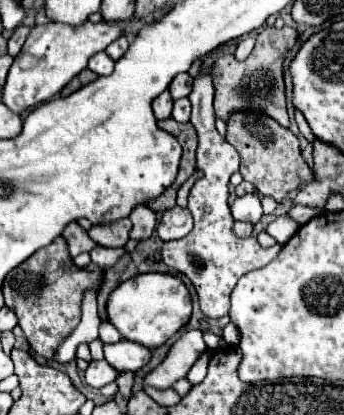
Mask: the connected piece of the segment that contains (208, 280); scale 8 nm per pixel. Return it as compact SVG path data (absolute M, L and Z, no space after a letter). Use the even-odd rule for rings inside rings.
M200 73L194 81L194 89L188 97L192 101L192 119L190 123L194 125L198 133L198 151L196 151L196 167L204 171L202 179L198 179L188 195L188 211L194 217L194 229L176 241L168 241L162 245L162 261L184 273L200 299L202 313L210 319L218 319L228 315L230 309L230 293L236 287L238 279L254 269L260 269L268 265L276 253L282 249L282 245L274 247L260 247L256 237L236 237L232 231L234 219L230 215L230 205L228 205L228 181L232 173L238 171L240 157L236 149L216 131L214 125L214 85L212 77Z

